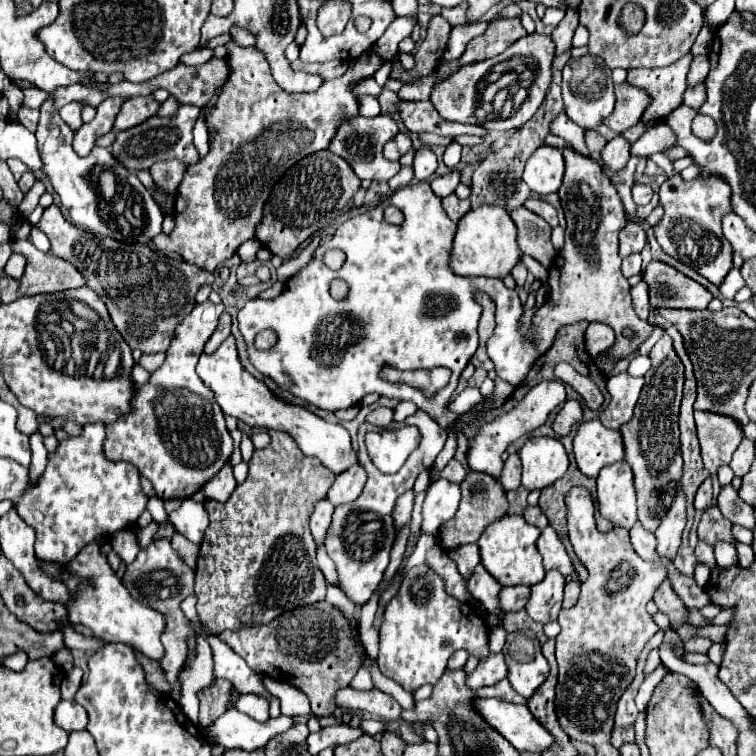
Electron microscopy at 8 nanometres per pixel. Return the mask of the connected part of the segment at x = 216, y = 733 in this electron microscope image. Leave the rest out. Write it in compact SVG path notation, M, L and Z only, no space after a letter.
M227 710L213 726L201 728L203 736L217 746L223 748L245 748L255 750L263 748L267 738L281 734L293 726L293 718L279 716L271 718L269 722L255 722L253 718L241 714L239 710Z

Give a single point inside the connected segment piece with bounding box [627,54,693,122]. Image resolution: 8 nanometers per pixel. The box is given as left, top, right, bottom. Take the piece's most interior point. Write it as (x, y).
(666, 86)

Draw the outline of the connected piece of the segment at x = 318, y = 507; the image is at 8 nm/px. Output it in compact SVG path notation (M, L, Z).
M323 498L315 504L315 510L313 510L311 520L309 520L309 528L311 528L311 534L313 534L315 542L323 544L325 532L331 524L331 514L333 514L333 506L331 506L331 502L327 502L327 498Z

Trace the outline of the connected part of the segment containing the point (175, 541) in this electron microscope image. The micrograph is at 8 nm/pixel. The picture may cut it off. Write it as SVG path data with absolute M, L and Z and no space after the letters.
M177 531L174 533L171 539L171 544L187 566L190 568L196 568L199 545L191 543Z

